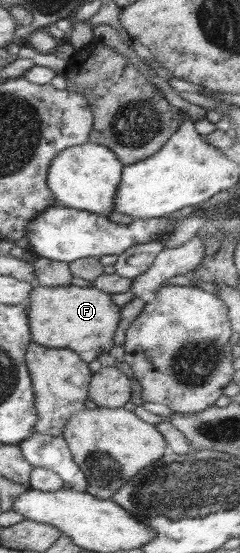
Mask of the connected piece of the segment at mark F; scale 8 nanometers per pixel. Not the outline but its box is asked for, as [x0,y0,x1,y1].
[26,285,120,363]

